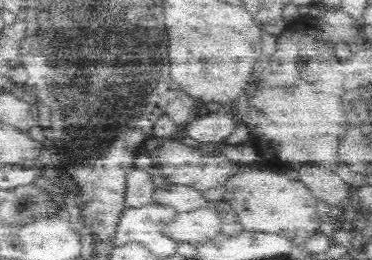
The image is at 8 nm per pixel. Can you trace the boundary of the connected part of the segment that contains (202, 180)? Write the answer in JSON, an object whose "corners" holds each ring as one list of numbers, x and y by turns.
{"corners":[[177,138,161,140,159,149,153,155,154,168,158,173,172,185,185,185,198,191,209,206,223,200,223,183,234,173,238,173,238,165,225,154,212,156,202,154,189,142]]}

